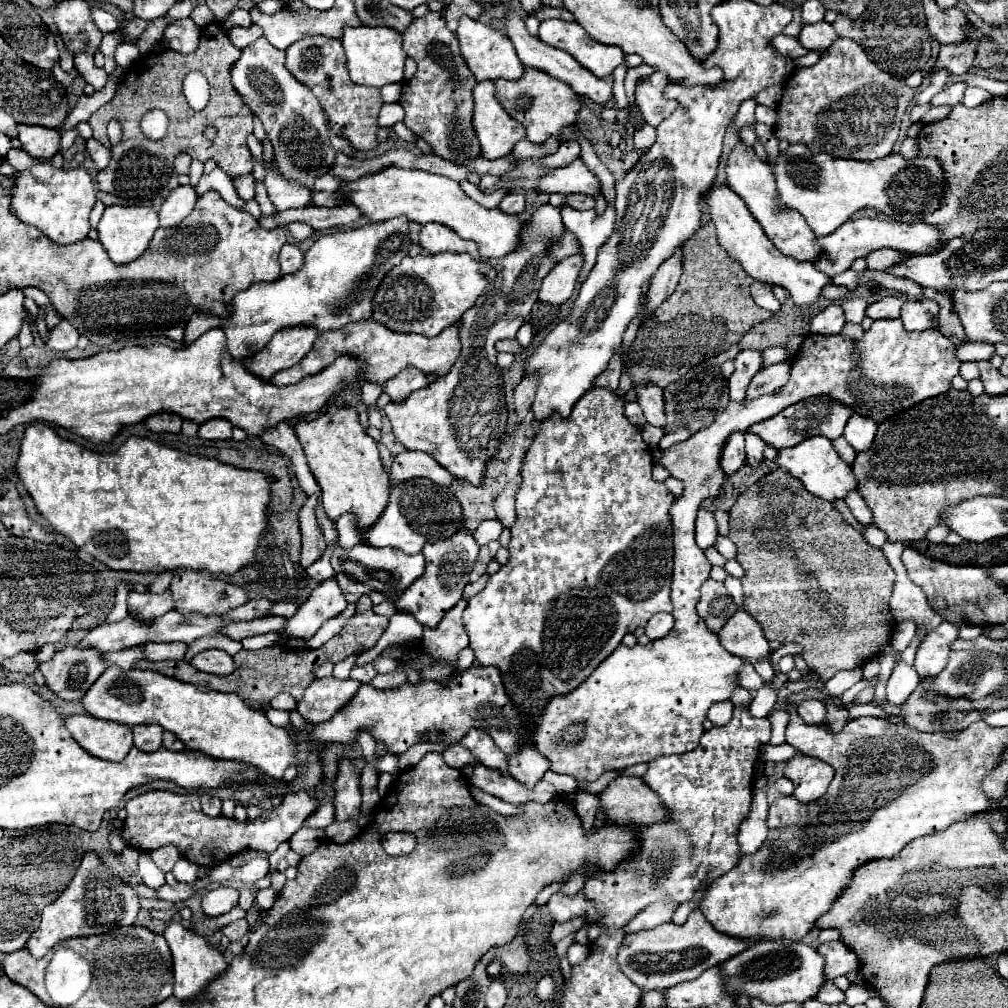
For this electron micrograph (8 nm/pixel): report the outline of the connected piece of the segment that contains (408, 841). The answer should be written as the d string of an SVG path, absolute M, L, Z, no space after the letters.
M388 832L388 838L382 838L382 846L390 856L410 854L416 846L416 838L406 832Z

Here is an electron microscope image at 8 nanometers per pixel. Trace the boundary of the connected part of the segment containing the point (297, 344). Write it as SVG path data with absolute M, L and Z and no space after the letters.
M310 326L280 330L278 334L274 334L268 346L262 348L254 358L246 360L244 366L250 374L272 382L272 376L276 372L298 364L300 358L310 352L310 346L316 338L318 332L310 330Z

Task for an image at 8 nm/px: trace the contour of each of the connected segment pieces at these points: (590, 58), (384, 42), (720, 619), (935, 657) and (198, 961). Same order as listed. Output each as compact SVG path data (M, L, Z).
M544 20L540 24L538 38L548 46L554 46L572 54L584 68L588 68L598 78L612 74L614 68L624 60L624 52L620 48L596 42L576 22Z
M358 26L348 28L342 38L342 46L348 58L348 72L354 84L382 88L386 84L404 80L404 60L406 52L402 50L402 34L396 30L386 30L382 26Z
M706 580L702 584L702 598L698 602L698 616L712 632L718 632L726 620L736 612L736 604L722 582Z
M942 622L938 628L934 628L920 644L920 650L916 652L916 660L914 660L916 672L922 678L930 674L938 674L938 670L946 666L950 644L956 638L958 638L958 628L950 622Z
M170 922L164 938L172 950L172 962L174 962L174 996L180 1000L192 1000L196 994L200 994L218 974L224 972L226 962L224 954L218 944L192 934L184 924L180 922Z

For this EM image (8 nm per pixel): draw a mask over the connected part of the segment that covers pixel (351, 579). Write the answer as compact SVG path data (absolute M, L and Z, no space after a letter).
M318 506L316 510L318 522L324 530L324 538L328 546L334 546L334 570L336 570L336 582L344 592L346 602L354 604L358 602L358 598L362 594L368 594L372 604L380 604L380 602L394 602L416 578L422 576L424 572L424 556L422 554L404 554L402 550L394 550L394 548L374 548L368 544L356 544L352 550L344 550L338 544L338 532L334 522L330 522L330 518L326 518L322 506Z

